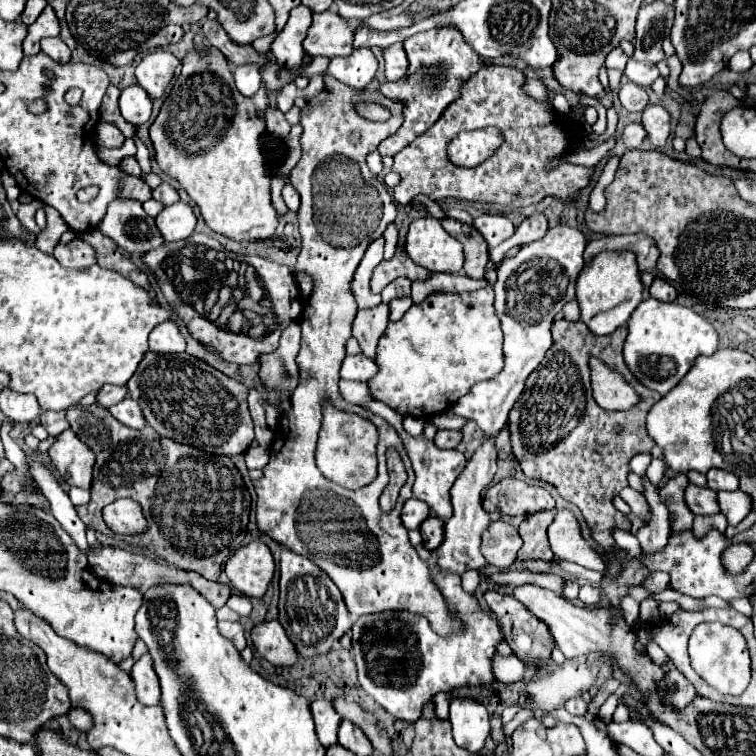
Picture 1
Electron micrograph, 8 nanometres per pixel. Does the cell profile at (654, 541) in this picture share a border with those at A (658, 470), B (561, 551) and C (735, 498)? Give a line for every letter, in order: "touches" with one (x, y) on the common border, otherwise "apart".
A: touches (651, 481)
B: apart
C: apart

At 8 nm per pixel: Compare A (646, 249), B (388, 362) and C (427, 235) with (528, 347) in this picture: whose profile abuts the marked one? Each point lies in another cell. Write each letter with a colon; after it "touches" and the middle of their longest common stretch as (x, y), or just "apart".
A: touches (583, 253)
B: touches (501, 347)
C: apart

